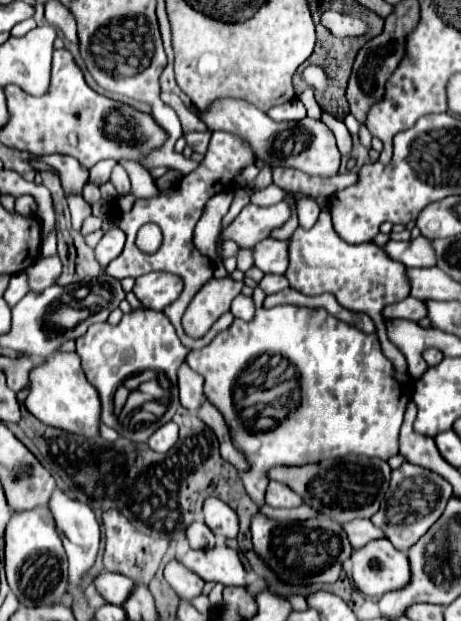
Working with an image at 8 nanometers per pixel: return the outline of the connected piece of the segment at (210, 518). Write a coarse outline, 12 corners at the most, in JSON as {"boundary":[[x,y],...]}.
{"boundary":[[219,498],[203,504],[205,524],[217,538],[235,538],[239,520]]}

